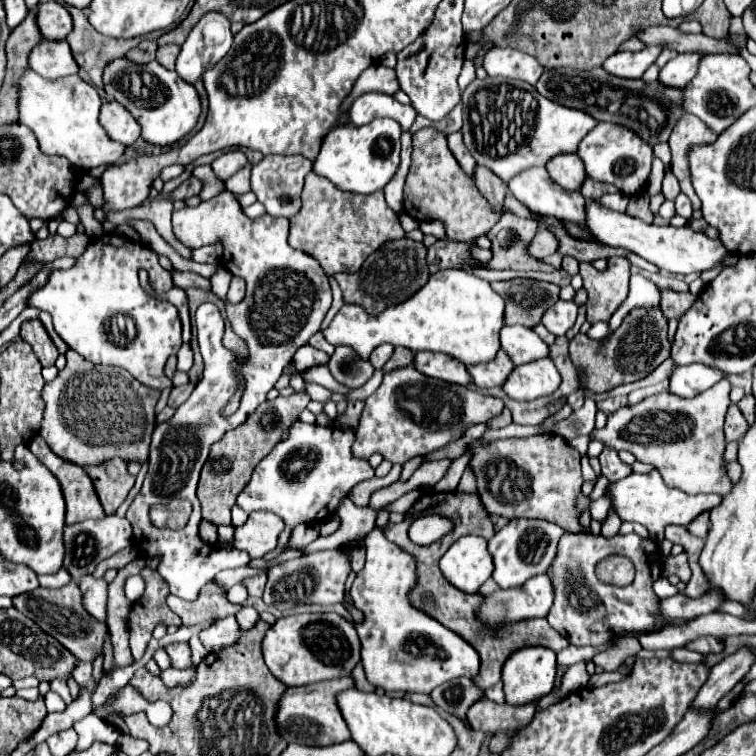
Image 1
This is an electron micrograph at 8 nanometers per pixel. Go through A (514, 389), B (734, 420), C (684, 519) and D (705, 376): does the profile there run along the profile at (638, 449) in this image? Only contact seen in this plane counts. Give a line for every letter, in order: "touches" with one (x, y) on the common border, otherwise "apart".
A: apart
B: touches (724, 423)
C: touches (682, 489)
D: touches (692, 396)

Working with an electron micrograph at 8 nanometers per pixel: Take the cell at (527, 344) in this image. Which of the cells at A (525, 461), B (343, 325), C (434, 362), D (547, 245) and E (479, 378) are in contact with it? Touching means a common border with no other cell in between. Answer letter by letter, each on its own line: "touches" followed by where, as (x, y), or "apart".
A: apart
B: touches (498, 336)
C: apart
D: apart
E: touches (508, 356)

